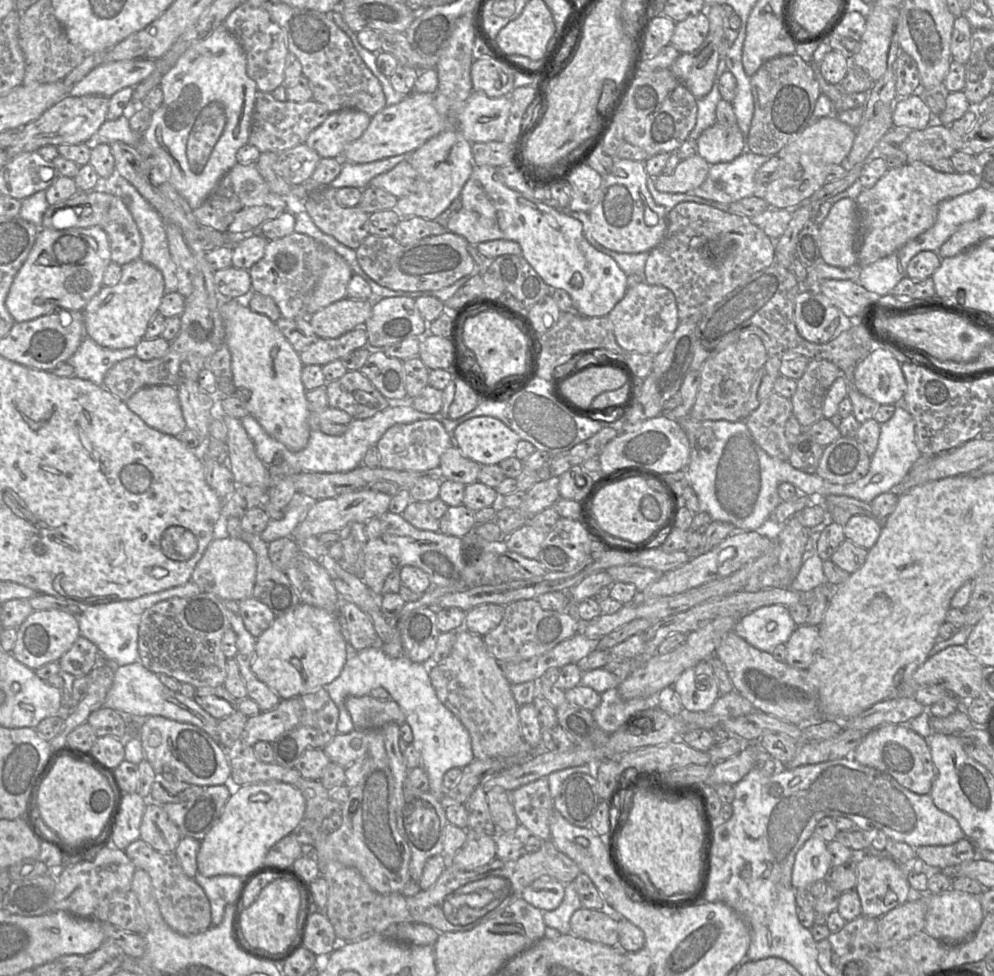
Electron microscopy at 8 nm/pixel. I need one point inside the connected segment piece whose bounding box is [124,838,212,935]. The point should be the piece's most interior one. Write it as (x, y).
(183, 904)

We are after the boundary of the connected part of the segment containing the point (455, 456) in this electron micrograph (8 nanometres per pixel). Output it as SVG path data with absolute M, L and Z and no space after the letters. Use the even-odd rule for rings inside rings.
M453 445L441 455L437 476L442 480L468 485L477 481L480 467L480 464L464 456Z

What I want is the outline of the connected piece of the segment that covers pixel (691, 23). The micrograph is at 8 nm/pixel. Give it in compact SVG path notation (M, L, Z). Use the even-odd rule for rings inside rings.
M705 12L677 22L670 44L681 54L691 53L701 46L709 32L709 19Z

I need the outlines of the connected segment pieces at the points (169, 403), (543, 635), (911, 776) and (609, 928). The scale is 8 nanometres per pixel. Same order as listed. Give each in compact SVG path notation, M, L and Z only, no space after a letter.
M146 386L125 402L132 412L158 431L176 436L186 429L176 386Z
M529 599L506 605L502 621L484 635L483 640L498 662L521 662L548 652L579 631L582 631L582 622L569 612L545 610L537 599Z
M885 724L866 734L854 749L852 757L862 765L883 771L900 785L919 795L930 793L935 778L928 739L913 731L908 724Z
M580 908L570 919L574 936L607 946L618 946L618 916L604 910Z

